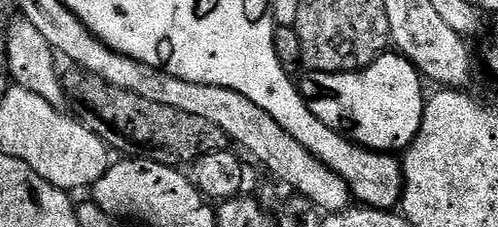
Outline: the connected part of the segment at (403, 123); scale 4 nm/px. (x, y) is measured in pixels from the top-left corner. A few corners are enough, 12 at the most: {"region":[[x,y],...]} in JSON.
{"region":[[399,53],[298,85],[315,118],[405,151],[424,82]]}

